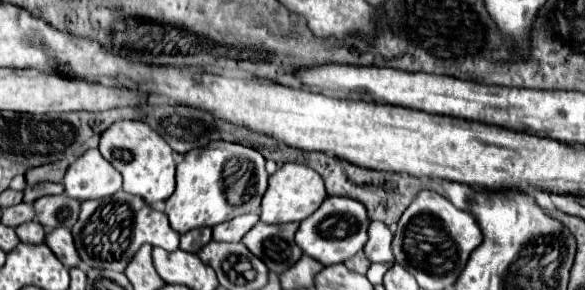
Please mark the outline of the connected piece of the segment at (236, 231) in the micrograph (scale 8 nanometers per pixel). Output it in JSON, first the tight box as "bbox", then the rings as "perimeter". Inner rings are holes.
{"bbox":[213,213,259,241],"perimeter":[[[249,213],[243,217],[235,217],[227,223],[219,223],[213,227],[213,239],[215,241],[241,241],[243,235],[259,221],[259,215]]]}

